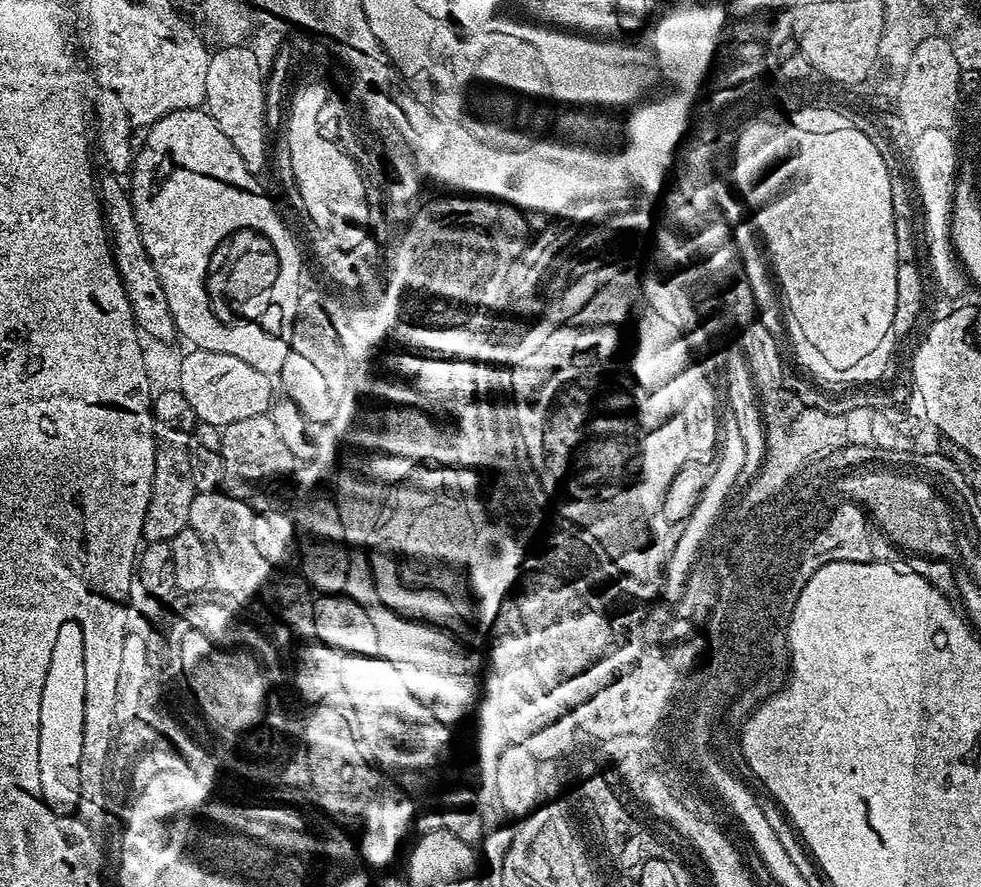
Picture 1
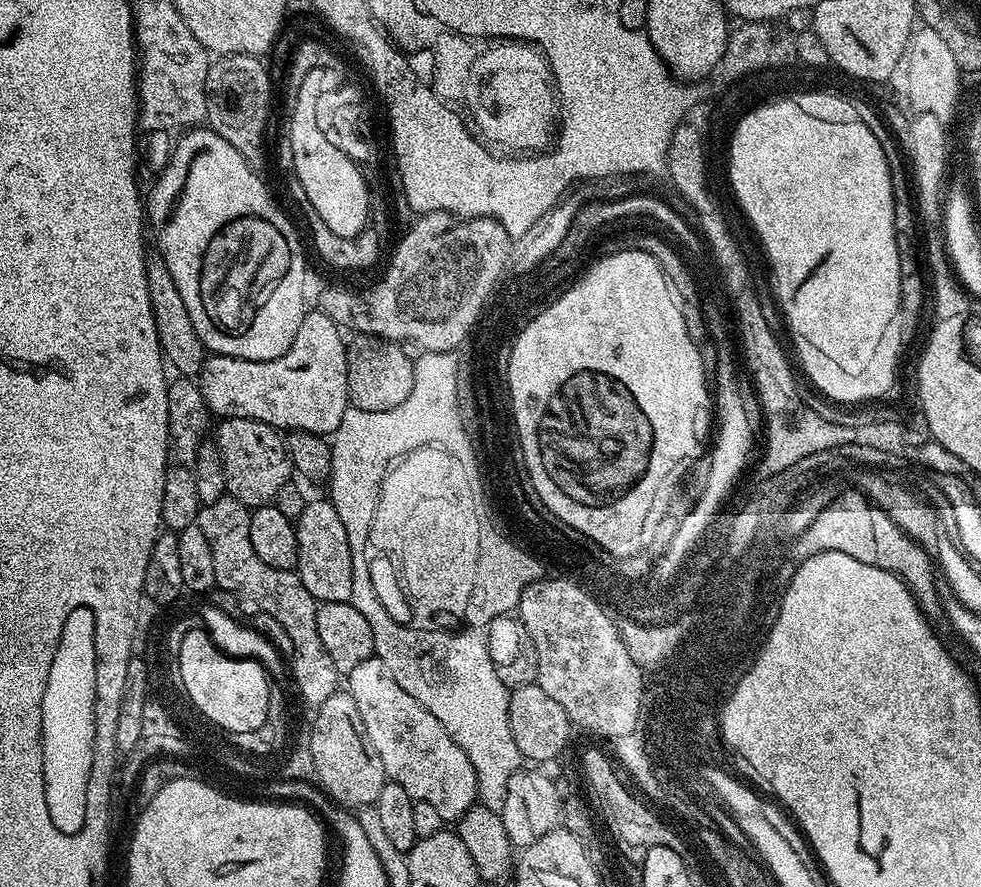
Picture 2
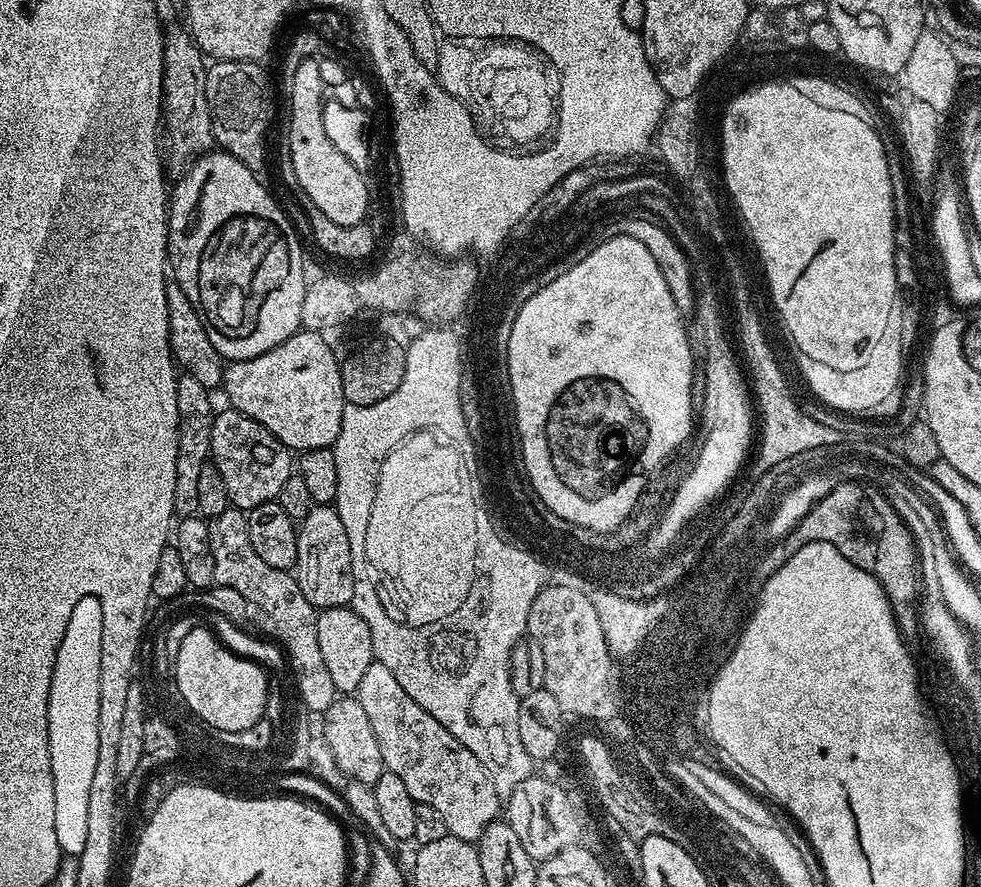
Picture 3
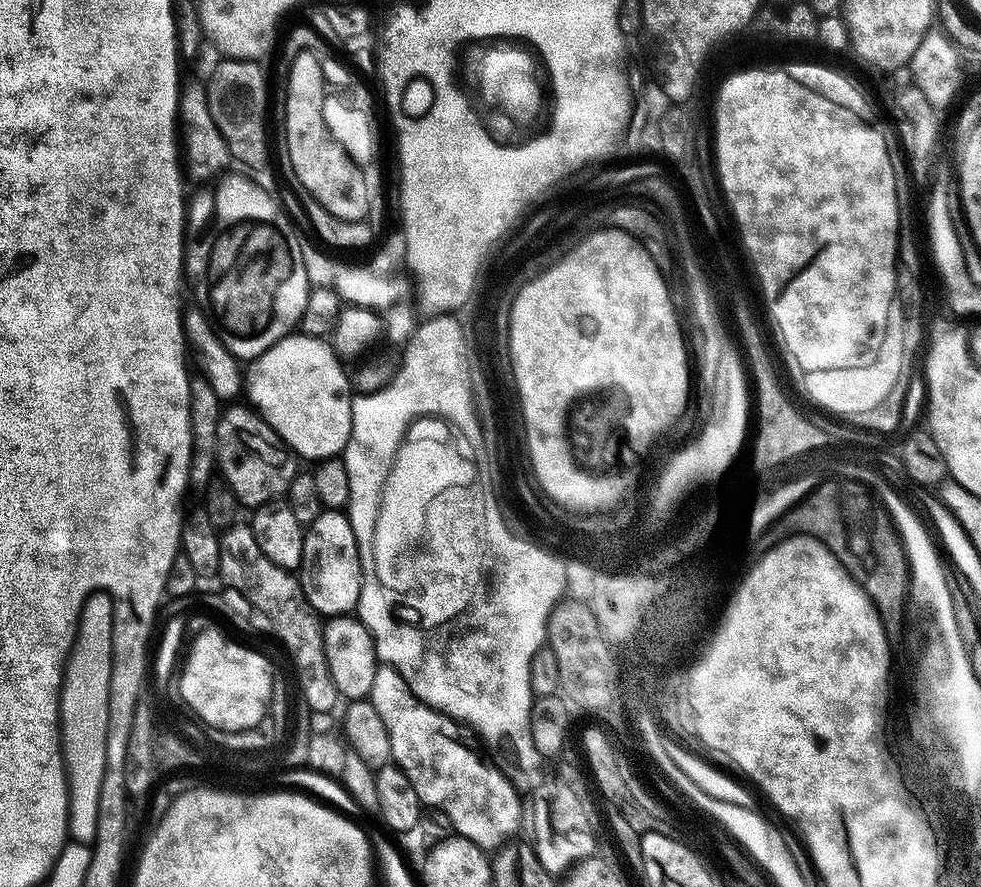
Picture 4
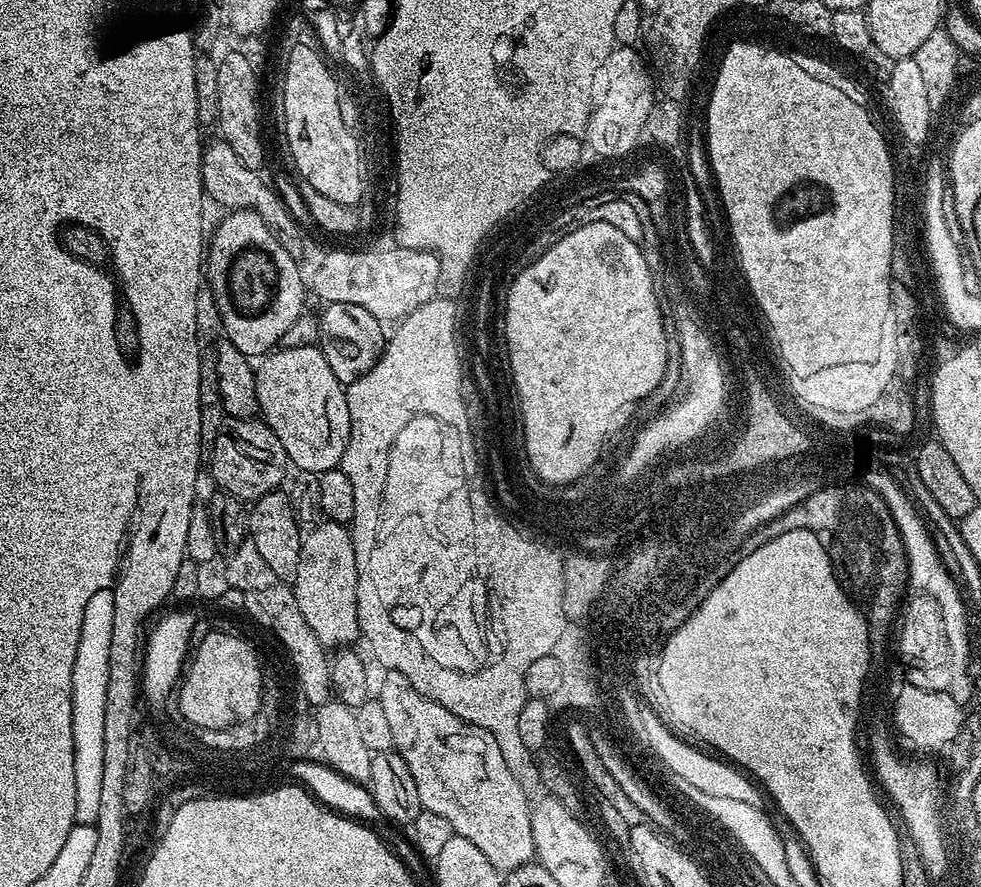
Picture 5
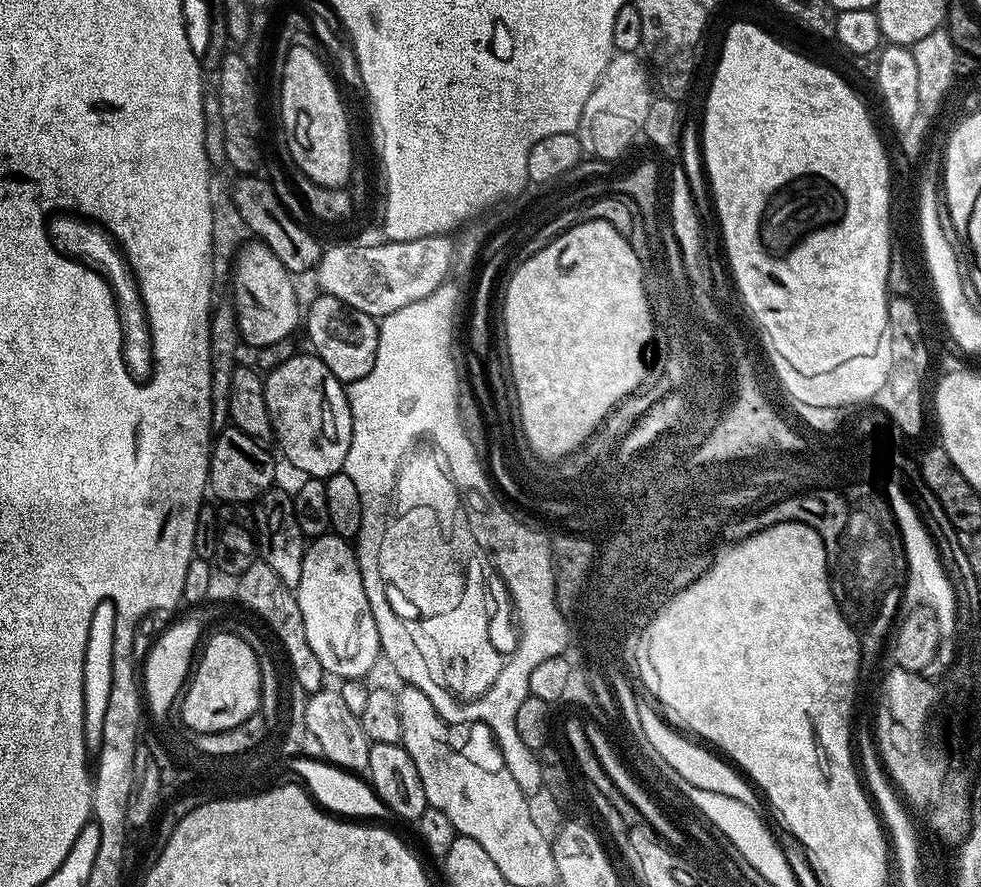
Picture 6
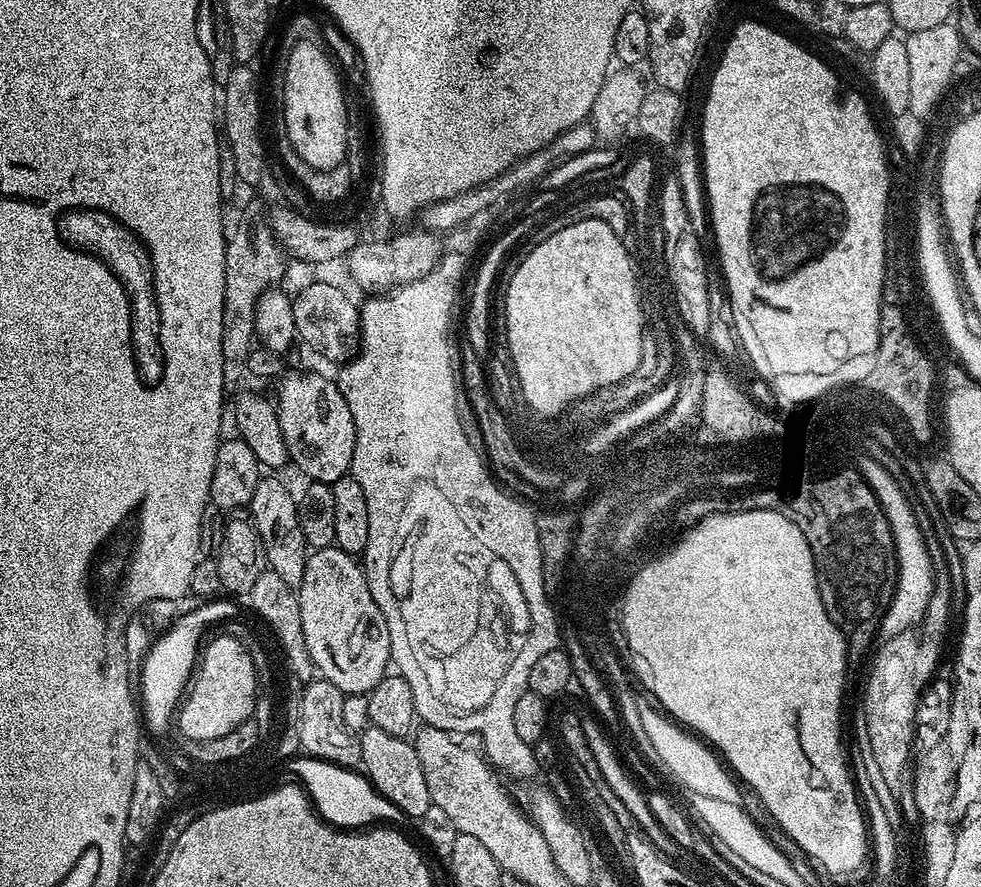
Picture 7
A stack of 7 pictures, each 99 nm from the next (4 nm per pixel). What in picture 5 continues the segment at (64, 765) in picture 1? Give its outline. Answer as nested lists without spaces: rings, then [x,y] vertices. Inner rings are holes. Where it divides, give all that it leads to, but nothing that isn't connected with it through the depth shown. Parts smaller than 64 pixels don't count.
[[[110,589],[90,594],[86,614],[82,614],[82,634],[78,638],[78,654],[74,658],[72,679],[72,729],[74,730],[74,814],[77,824],[95,824],[101,803],[103,763],[105,761],[106,688],[110,675],[110,648],[114,634],[114,594]]]

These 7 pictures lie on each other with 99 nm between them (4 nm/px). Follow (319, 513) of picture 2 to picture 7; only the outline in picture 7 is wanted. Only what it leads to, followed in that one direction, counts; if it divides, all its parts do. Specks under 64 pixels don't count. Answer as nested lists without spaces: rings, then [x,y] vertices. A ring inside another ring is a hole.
[[[335,546],[315,549],[306,562],[298,595],[302,634],[315,671],[349,696],[372,692],[390,668],[390,636],[357,557]]]

